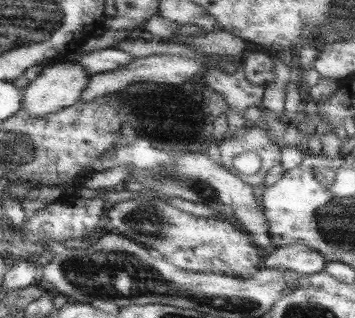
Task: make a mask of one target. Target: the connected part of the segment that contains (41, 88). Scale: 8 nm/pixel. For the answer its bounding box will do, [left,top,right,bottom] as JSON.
[21,61,88,116]

